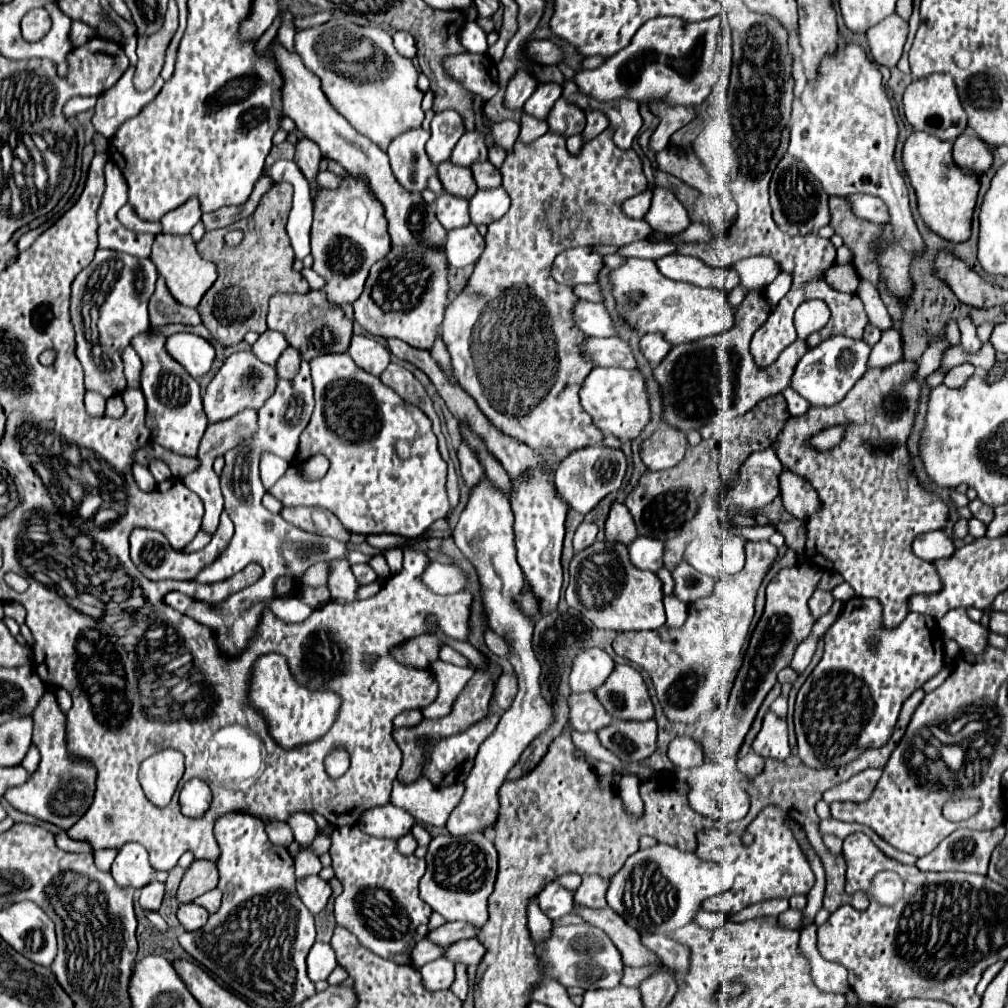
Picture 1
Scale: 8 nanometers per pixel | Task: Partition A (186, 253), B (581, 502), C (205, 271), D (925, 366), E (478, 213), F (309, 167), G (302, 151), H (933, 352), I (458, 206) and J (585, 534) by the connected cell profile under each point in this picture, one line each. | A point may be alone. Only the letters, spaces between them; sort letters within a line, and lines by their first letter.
A C
B
D H
E
F G
I
J

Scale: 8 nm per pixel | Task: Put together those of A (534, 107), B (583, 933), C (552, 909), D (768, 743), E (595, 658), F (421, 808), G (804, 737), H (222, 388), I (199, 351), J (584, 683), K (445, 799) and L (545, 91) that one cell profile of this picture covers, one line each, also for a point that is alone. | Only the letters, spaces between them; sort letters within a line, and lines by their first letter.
A L
B
C
D
E J
F K
G
H
I

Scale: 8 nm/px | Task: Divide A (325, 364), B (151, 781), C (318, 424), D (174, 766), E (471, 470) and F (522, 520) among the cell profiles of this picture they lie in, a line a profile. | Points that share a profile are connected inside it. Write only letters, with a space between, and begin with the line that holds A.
A C
B D
E
F

